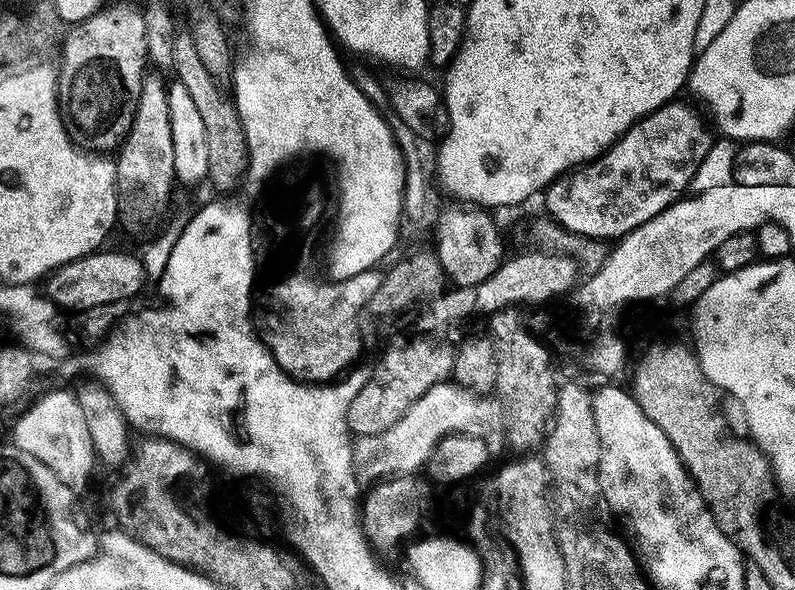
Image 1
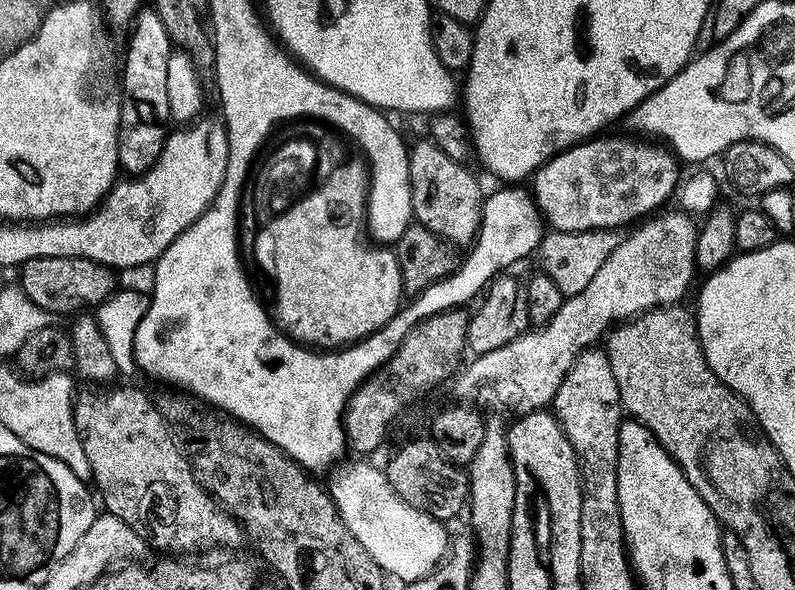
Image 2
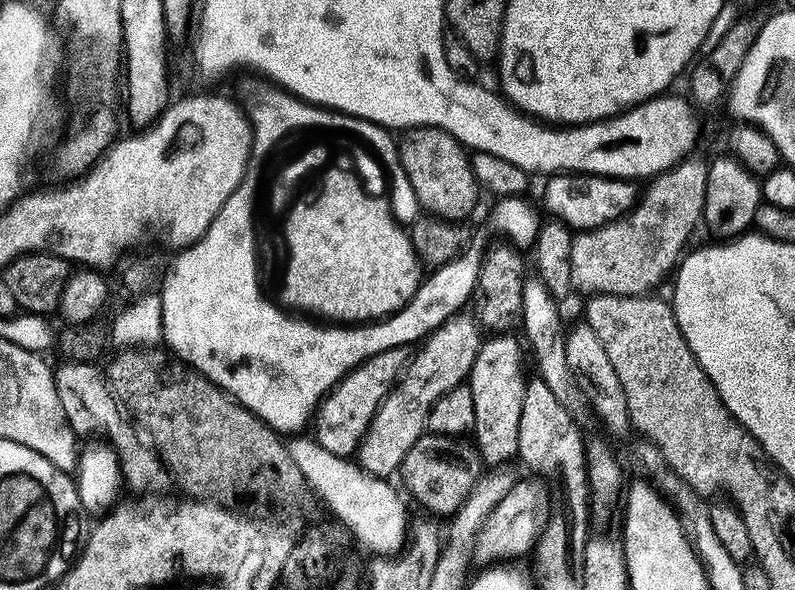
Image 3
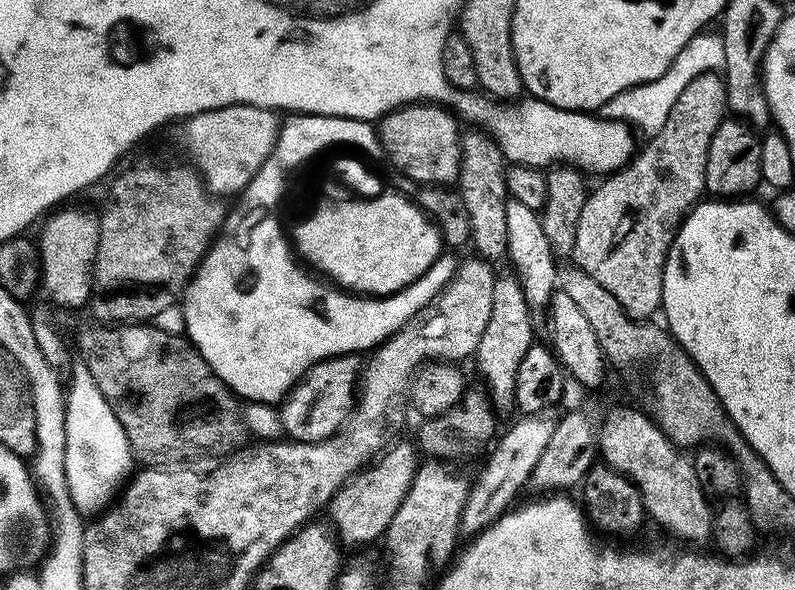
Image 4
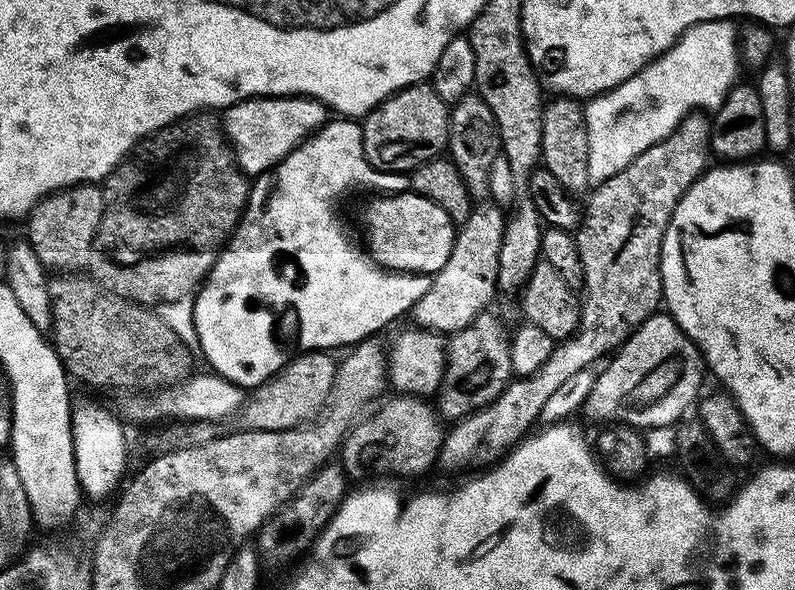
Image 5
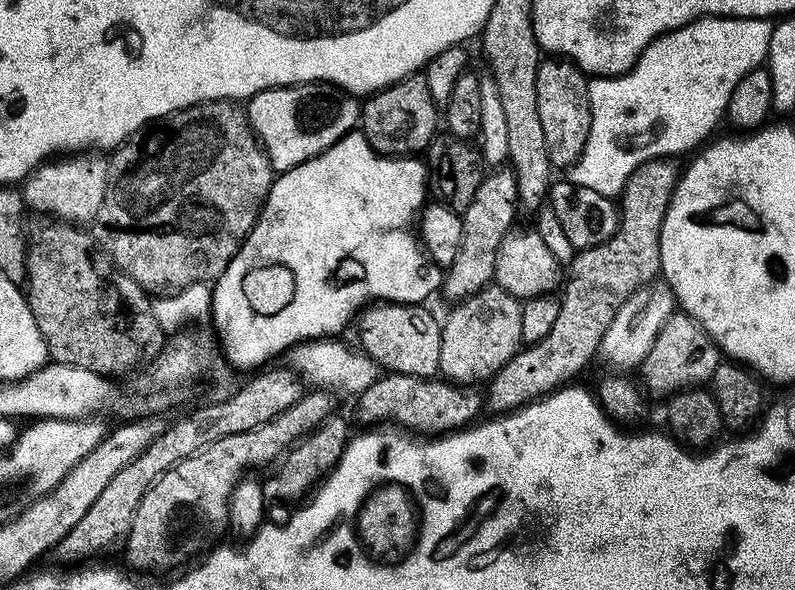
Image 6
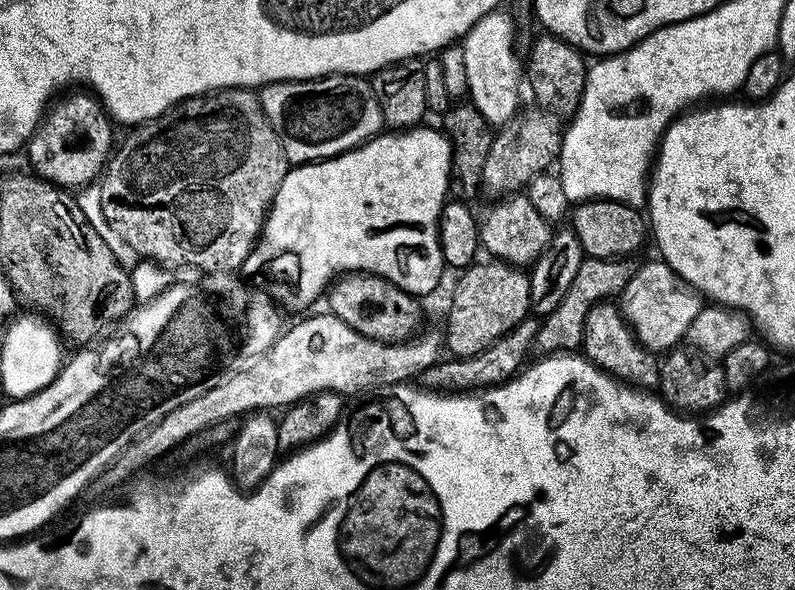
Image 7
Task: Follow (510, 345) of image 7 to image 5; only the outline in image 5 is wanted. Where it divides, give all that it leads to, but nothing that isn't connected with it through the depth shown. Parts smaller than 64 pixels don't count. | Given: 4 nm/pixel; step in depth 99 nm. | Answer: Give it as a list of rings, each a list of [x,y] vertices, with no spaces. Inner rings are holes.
[[[392,394],[389,400],[383,400],[349,429],[341,444],[338,460],[345,475],[351,479],[365,470],[389,472],[392,476],[420,476],[440,459],[446,428],[435,407],[418,396]]]

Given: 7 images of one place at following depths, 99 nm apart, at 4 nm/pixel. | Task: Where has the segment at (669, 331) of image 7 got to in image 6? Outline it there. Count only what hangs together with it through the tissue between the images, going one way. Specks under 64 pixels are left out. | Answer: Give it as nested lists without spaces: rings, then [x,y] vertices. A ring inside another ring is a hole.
[[[657,278],[640,287],[619,307],[617,314],[599,344],[597,359],[604,362],[610,370],[630,372],[637,369],[645,360],[650,347],[657,340],[662,326],[676,310],[675,296],[667,281]]]

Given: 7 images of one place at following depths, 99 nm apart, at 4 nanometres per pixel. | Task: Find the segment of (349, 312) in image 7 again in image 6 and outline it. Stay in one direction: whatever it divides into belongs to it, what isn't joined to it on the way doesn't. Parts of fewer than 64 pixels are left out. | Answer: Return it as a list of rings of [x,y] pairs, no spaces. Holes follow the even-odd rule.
[[[373,302],[359,313],[354,328],[360,331],[359,347],[385,373],[397,372],[432,378],[439,373],[438,350],[440,349],[440,325],[424,304],[393,304]]]

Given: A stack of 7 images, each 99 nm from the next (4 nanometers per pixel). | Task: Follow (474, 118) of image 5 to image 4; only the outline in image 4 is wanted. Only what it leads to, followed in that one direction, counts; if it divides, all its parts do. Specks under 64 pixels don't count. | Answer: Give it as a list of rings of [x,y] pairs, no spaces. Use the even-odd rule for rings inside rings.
[[[468,130],[461,135],[458,191],[462,198],[462,206],[466,206],[466,214],[470,214],[471,247],[476,247],[477,257],[488,262],[500,259],[503,261],[508,254],[505,171],[505,158],[500,153],[499,146],[487,134],[479,130]]]

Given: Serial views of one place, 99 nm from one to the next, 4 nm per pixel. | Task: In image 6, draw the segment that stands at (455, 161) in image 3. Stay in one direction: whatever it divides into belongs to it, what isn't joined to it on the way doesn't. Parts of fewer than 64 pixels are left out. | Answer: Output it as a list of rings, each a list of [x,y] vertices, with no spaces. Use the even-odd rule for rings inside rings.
[[[420,74],[371,93],[362,104],[362,131],[379,156],[412,158],[423,153],[438,135],[436,120],[438,124],[438,106],[434,98],[430,98],[430,86],[426,86]]]

